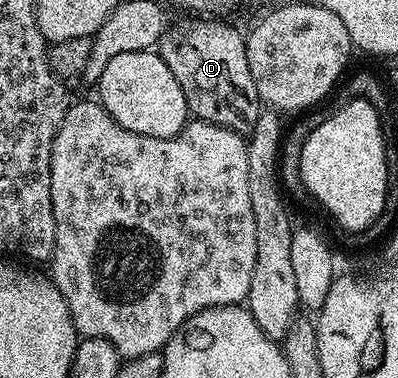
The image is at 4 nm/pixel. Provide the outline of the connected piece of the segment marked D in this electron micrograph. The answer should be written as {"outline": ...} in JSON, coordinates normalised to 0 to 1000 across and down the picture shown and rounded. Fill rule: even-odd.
{"outline":[[[550,48],[472,53],[470,74],[432,71],[412,85],[394,119],[399,148],[435,185],[435,206],[465,249],[472,299],[492,317],[628,354],[656,299],[656,267],[636,196],[626,196],[613,87]]]}

